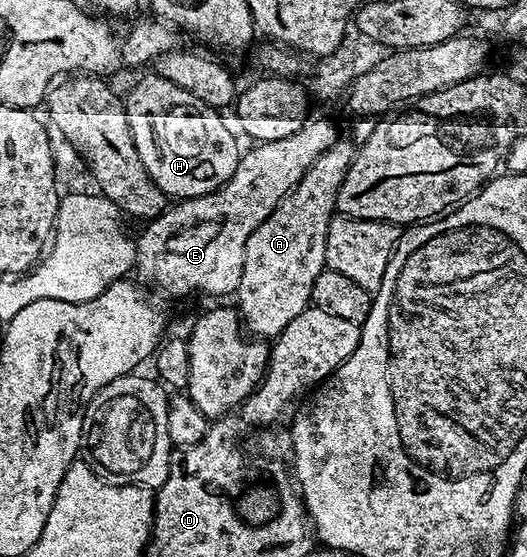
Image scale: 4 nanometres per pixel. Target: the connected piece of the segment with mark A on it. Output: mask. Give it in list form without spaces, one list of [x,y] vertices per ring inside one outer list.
[[[341,138],[326,152],[319,154],[319,158],[315,158],[307,174],[303,174],[301,181],[293,187],[293,191],[282,198],[273,213],[257,227],[255,234],[247,238],[243,274],[235,293],[235,308],[242,325],[254,337],[276,338],[287,326],[287,322],[291,322],[291,318],[299,318],[299,314],[310,307],[311,286],[315,286],[315,278],[319,278],[319,274],[326,269],[327,230],[329,223],[335,218],[337,191],[351,166],[354,151],[354,145],[349,145],[345,138]]]

